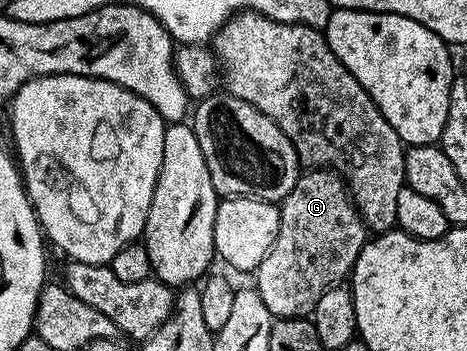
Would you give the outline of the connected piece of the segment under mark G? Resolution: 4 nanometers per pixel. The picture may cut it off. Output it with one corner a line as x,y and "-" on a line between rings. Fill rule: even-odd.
323,168
305,169
279,207
278,236
254,272
254,289
258,296
262,296
262,304
270,308
273,319
307,318
331,286
343,283
351,275
352,265
358,260
366,241
366,227
356,211
356,205
352,203
352,195
344,185
344,179

